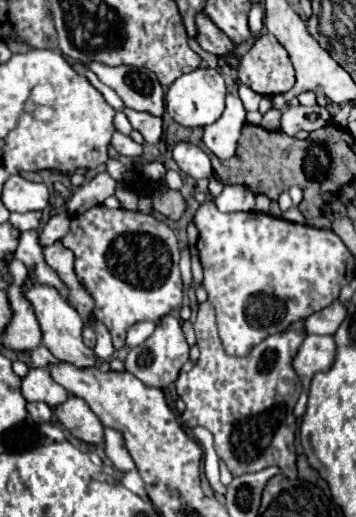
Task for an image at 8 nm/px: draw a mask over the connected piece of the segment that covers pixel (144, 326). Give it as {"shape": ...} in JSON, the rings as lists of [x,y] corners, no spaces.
{"shape":[[[142,321],[142,323],[132,325],[132,329],[128,329],[128,335],[126,335],[126,347],[136,347],[136,345],[144,343],[152,335],[154,327],[156,327],[156,323],[152,323],[152,321]]]}

